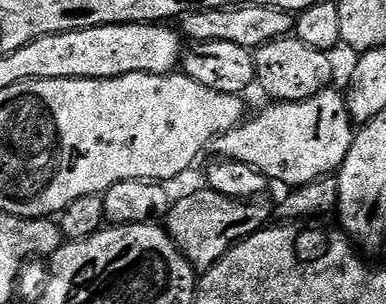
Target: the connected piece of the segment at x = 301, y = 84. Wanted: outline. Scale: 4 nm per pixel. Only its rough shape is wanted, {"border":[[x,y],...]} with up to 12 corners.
{"border":[[295,36],[254,51],[272,101],[302,102],[334,82],[332,58]]}

